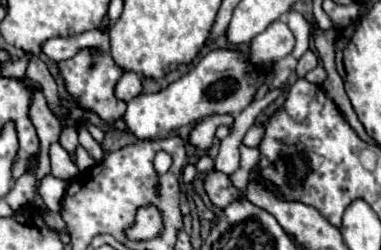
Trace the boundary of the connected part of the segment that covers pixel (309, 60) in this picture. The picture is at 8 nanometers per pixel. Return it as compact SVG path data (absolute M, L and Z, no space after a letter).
M307 51L307 53L299 59L299 63L297 63L297 67L295 67L295 73L297 73L297 77L305 77L305 73L311 71L313 67L317 67L317 65L319 65L317 55L315 55L313 51Z

